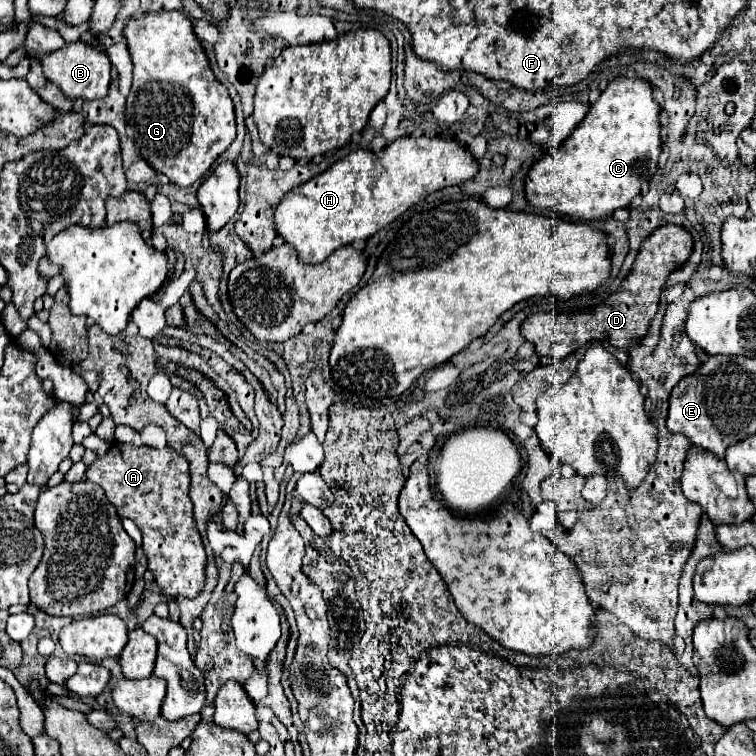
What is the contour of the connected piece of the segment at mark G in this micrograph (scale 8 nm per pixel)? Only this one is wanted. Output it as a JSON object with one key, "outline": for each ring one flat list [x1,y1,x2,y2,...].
{"outline":[[150,11,128,21,124,29,128,51,134,63,134,81,126,105,126,121,134,129,134,141,140,155,172,183,190,187,206,175,216,157,224,153,236,137,234,105,228,89,216,79,200,39,192,29,192,21,182,11]]}

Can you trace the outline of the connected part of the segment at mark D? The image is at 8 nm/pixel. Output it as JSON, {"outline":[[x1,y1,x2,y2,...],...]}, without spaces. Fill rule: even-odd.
{"outline":[[662,225,646,241,634,261,630,275,622,281,620,289,611,294,601,304,587,310,574,313,556,313,554,311,530,315,522,325,522,335,526,341,534,343,534,349,540,357,564,359,576,349,588,345,590,341,610,343,618,349,626,349,632,341,646,337,648,327,658,311,658,301,662,287,672,271,682,267,694,249,692,235,680,225]]}

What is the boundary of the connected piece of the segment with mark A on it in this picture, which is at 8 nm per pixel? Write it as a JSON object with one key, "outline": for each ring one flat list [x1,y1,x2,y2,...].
{"outline":[[112,441,110,449,88,465,86,477,106,491,108,501,116,507,120,517,128,517,140,527,148,569,162,595,168,599,194,599,206,583,206,553,194,521,194,505,188,497,190,471,186,457,170,447,134,447,130,443]]}

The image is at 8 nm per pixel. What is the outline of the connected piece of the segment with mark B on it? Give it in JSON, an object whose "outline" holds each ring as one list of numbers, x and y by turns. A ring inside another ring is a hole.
{"outline":[[82,41,66,43,62,49,48,53,42,59,44,75,56,83,66,97,72,99,102,99,108,93,110,87,110,71,112,63,104,49,98,49,94,45,86,45]]}

